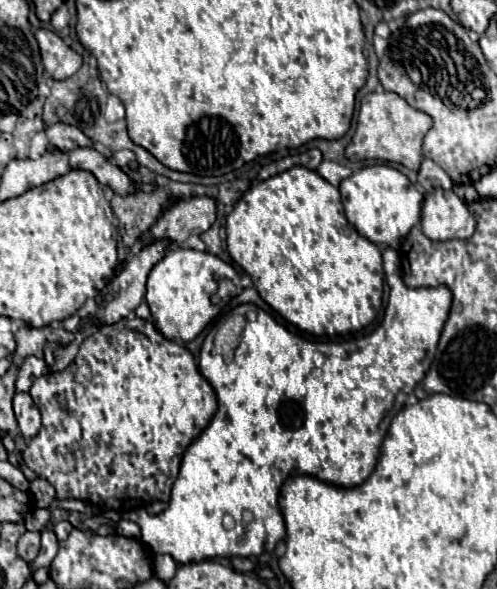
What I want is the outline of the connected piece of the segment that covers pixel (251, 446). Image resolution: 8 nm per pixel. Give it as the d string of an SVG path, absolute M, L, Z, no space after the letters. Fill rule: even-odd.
M387 247L383 251L383 265L391 287L385 317L381 327L361 341L315 343L289 333L271 315L257 309L257 319L247 321L229 363L225 363L221 355L203 355L201 351L199 371L213 385L219 409L211 423L185 449L169 507L157 515L147 513L145 509L133 509L125 515L125 519L131 519L141 527L141 539L153 553L167 553L177 563L271 553L285 539L285 521L279 511L279 489L289 479L289 473L291 477L317 477L339 487L357 487L373 473L381 441L399 407L399 393L409 395L425 377L451 307L451 291L443 285L435 289L409 289L403 285L401 263L395 249ZM245 509L253 513L253 521L245 531L245 543L237 545L237 537L243 535L241 513ZM225 513L233 515L237 523L231 531L221 525Z

